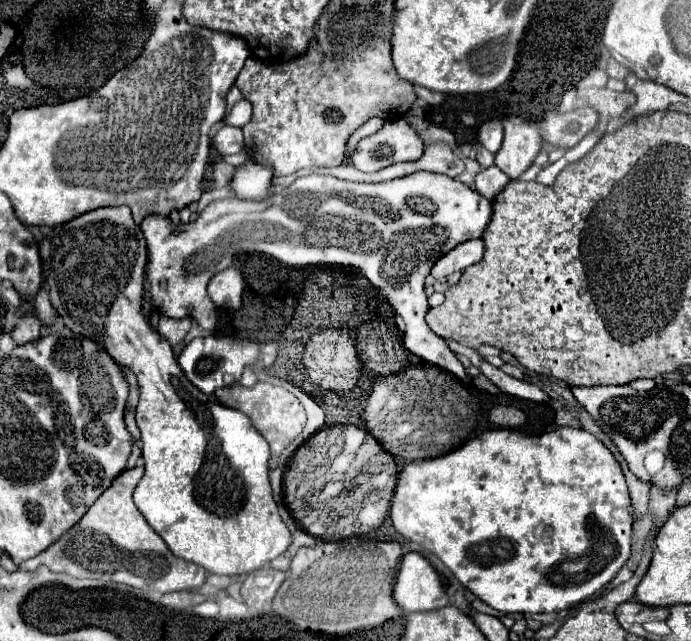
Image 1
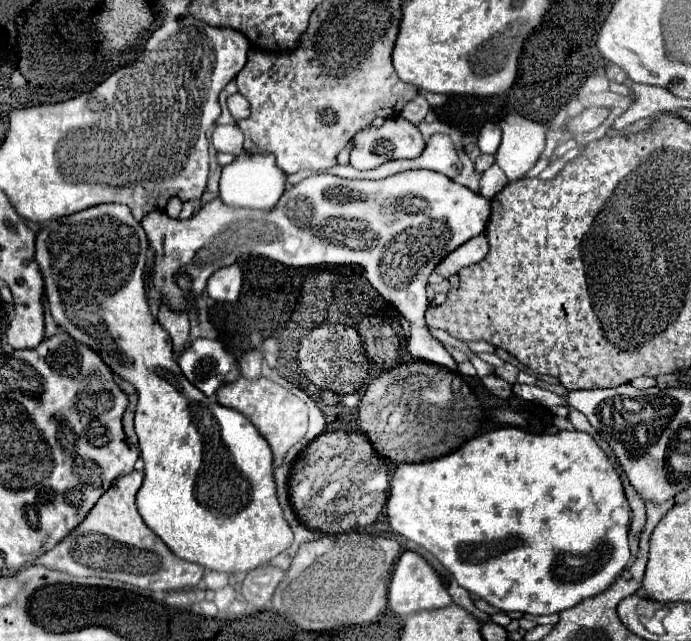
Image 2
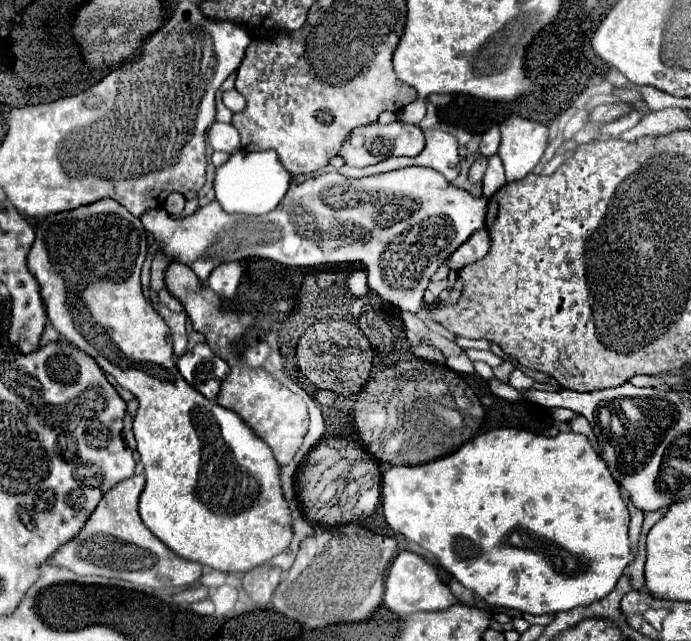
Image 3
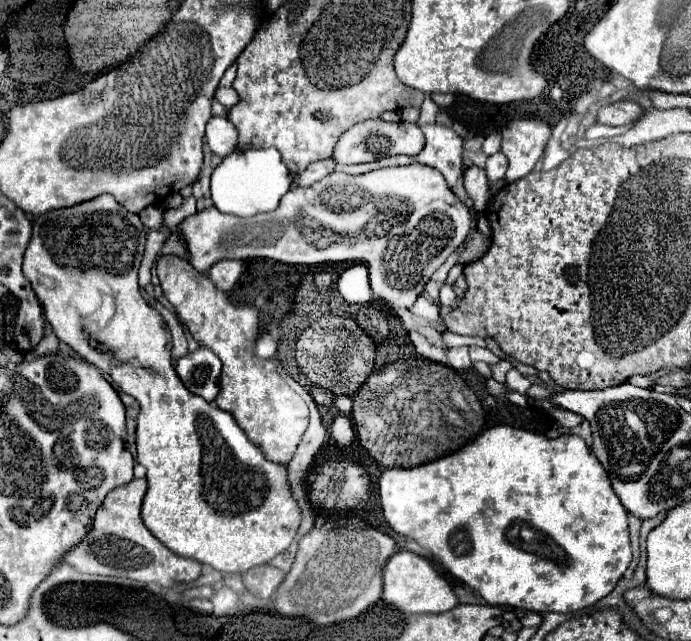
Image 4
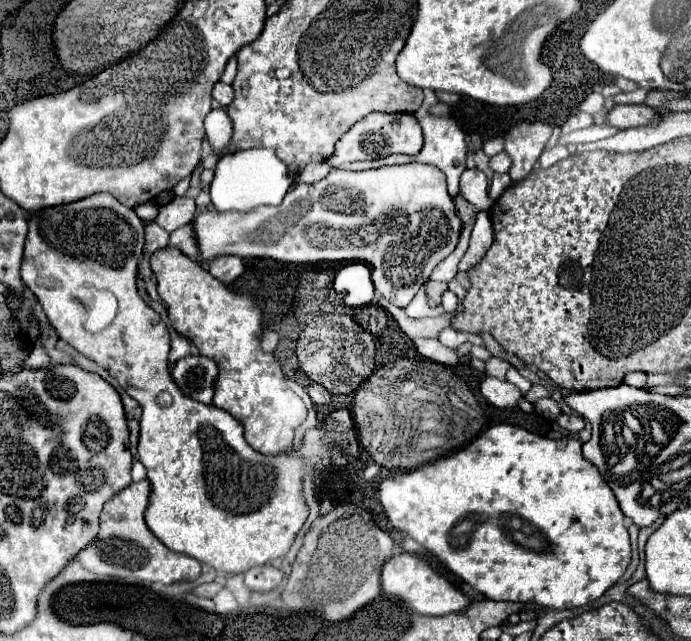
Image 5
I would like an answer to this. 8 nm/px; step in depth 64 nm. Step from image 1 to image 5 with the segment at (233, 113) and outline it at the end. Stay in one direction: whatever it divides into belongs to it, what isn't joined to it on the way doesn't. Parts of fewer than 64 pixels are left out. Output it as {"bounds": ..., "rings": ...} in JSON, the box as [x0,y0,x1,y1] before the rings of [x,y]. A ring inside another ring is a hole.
{"bounds":[212,82,234,108],"rings":[[[218,82],[218,84],[214,86],[212,96],[222,104],[222,108],[226,108],[226,106],[234,100],[234,90],[232,90],[232,86],[228,86],[228,84],[224,84],[224,82]]]}

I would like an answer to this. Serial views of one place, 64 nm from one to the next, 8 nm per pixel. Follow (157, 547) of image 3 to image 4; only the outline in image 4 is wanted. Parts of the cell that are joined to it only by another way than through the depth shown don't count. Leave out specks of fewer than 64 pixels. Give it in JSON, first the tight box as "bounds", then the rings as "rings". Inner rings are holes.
{"bounds":[62,478,202,586],"rings":[[[134,478],[128,484],[114,488],[104,502],[100,504],[94,520],[92,530],[88,536],[68,550],[62,562],[74,566],[78,572],[86,574],[104,574],[104,576],[120,576],[130,578],[146,584],[160,584],[160,586],[176,586],[176,584],[190,584],[194,582],[200,572],[202,564],[190,558],[180,558],[178,554],[170,552],[142,522],[140,508],[146,494],[146,480]]]}

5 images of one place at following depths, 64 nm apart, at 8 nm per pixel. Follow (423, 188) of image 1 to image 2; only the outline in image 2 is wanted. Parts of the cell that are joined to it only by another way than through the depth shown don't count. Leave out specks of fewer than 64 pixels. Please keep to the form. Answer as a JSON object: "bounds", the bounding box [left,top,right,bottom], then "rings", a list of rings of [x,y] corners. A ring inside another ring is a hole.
{"bounds":[142,170,490,372],"rings":[[[408,170],[398,176],[390,176],[384,180],[344,180],[332,174],[314,174],[310,178],[300,180],[298,184],[284,190],[278,204],[272,212],[248,210],[248,208],[230,208],[220,198],[208,202],[188,220],[174,220],[166,216],[166,212],[152,212],[144,216],[142,228],[148,236],[150,246],[154,248],[154,276],[152,282],[156,290],[168,300],[174,312],[188,312],[194,308],[194,302],[204,296],[204,288],[208,278],[224,266],[234,264],[240,256],[260,254],[282,262],[286,266],[318,266],[318,264],[354,264],[364,270],[368,282],[382,294],[386,302],[390,302],[408,322],[410,322],[410,338],[408,352],[414,358],[444,366],[448,370],[458,372],[456,360],[448,354],[448,350],[430,334],[424,322],[424,312],[430,302],[426,298],[426,280],[432,270],[458,246],[468,242],[474,236],[480,236],[486,230],[486,222],[490,218],[490,200],[468,190],[466,186],[450,180],[444,174],[432,170]],[[178,274],[186,274],[192,282],[190,290],[182,290],[174,278]]]}

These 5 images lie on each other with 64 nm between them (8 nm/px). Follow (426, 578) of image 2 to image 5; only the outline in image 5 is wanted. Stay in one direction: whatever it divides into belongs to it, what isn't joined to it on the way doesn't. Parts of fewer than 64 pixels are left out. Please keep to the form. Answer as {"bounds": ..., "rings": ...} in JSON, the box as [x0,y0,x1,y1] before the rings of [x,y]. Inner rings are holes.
{"bounds":[382,552,468,616],"rings":[[[402,552],[400,556],[392,556],[382,566],[382,590],[388,598],[396,598],[404,606],[408,606],[408,610],[426,616],[452,614],[468,606],[468,598],[460,590],[456,590],[444,576],[434,572],[426,560],[408,552]]]}

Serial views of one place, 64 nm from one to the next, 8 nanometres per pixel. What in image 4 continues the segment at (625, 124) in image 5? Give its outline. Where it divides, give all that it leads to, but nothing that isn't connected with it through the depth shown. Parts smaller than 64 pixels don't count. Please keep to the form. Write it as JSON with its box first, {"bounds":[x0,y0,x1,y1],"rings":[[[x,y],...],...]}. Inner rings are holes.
{"bounds":[596,100,644,126],"rings":[[[618,100],[614,104],[602,106],[598,110],[596,120],[602,124],[610,124],[610,126],[620,126],[620,124],[628,124],[628,122],[636,122],[640,118],[644,110],[630,100]]]}

